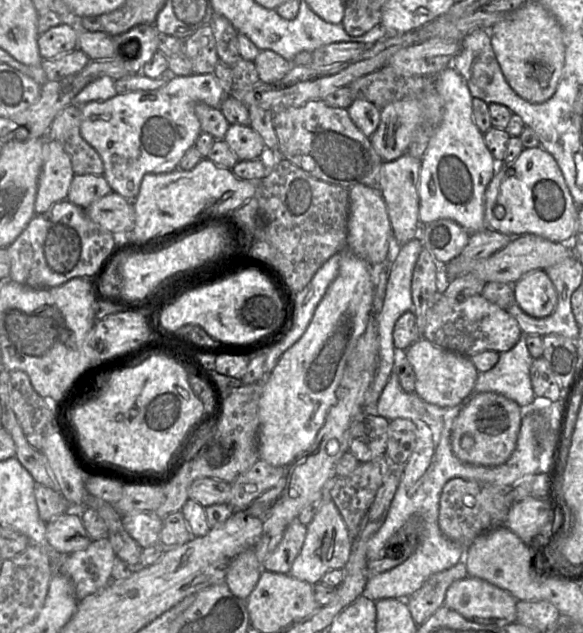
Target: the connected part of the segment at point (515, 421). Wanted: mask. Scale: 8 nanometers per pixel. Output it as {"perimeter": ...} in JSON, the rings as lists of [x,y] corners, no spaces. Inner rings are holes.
{"perimeter":[[[477,394],[454,420],[451,432],[454,455],[472,465],[491,467],[505,463],[515,450],[524,412],[515,401],[502,394]]]}

